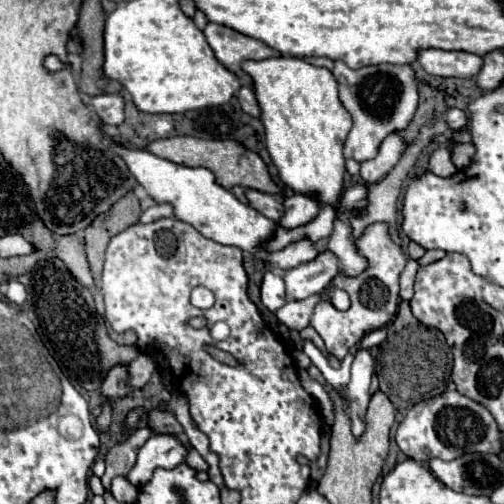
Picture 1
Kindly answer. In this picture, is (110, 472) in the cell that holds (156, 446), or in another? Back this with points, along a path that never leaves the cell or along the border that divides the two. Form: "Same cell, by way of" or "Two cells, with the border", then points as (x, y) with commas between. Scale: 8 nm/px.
Two cells, with the border (126, 477), (129, 474), (129, 471), (135, 466), (135, 463), (137, 462), (139, 449), (141, 449), (141, 447), (151, 437), (154, 437), (156, 434)

